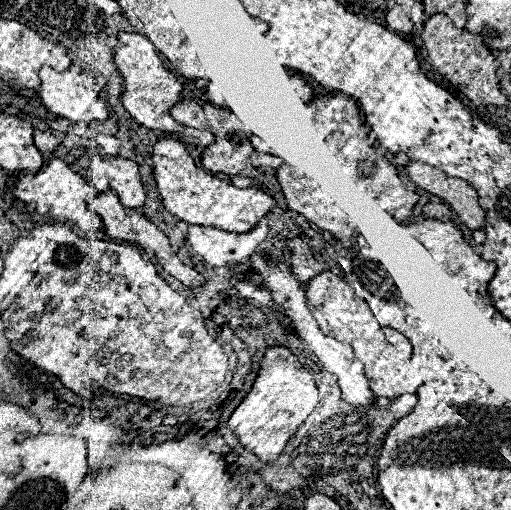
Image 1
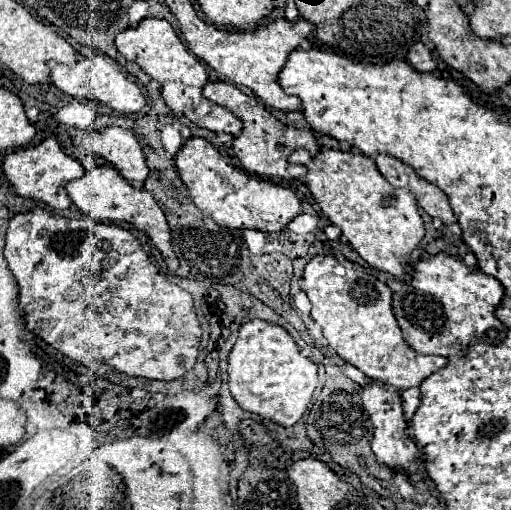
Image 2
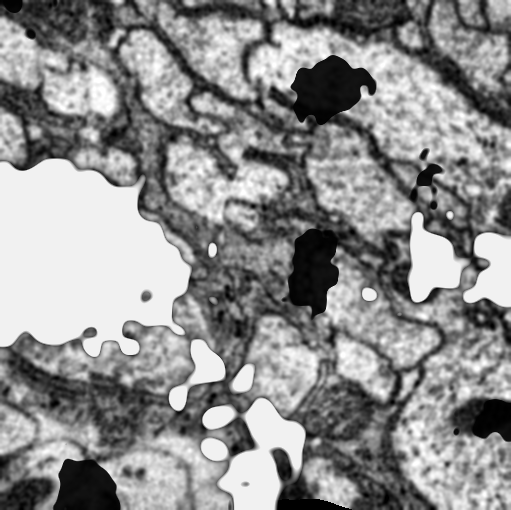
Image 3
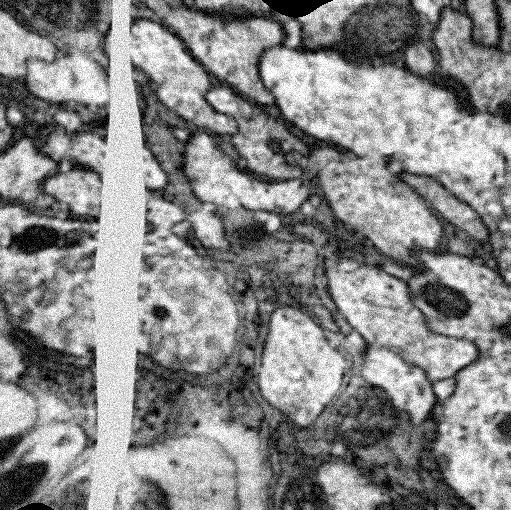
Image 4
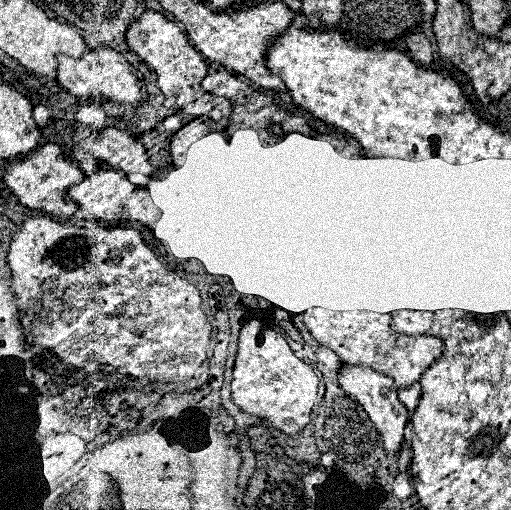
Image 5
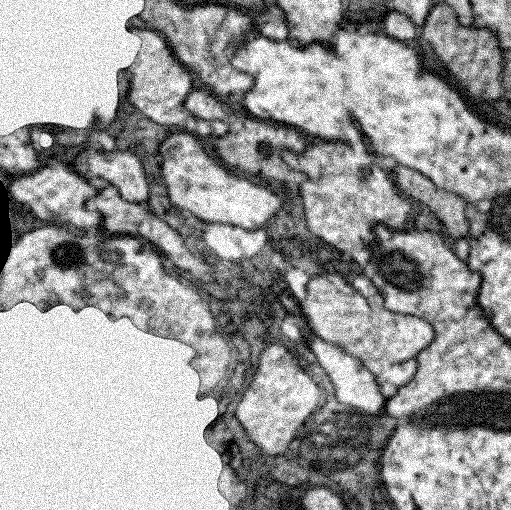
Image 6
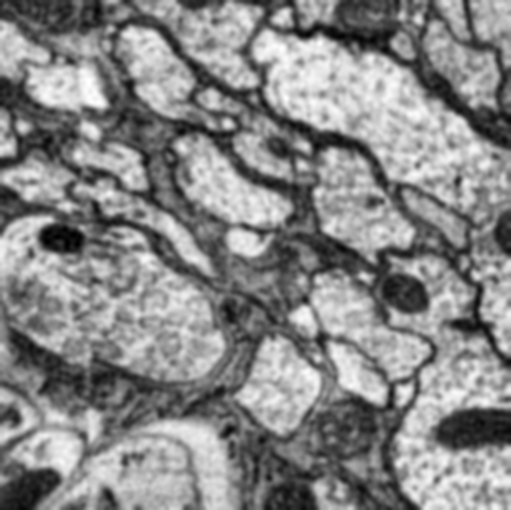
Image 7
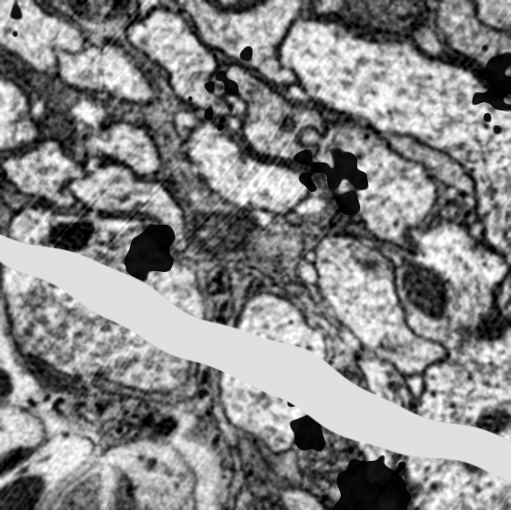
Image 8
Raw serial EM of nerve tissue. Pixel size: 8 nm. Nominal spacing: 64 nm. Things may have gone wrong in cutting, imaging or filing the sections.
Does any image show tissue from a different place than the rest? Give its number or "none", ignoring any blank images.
none

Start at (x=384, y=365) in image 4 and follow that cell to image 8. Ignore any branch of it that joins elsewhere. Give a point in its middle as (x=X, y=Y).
(x=389, y=387)

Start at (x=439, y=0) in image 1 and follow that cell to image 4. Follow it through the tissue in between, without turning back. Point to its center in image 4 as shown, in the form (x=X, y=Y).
(x=486, y=20)

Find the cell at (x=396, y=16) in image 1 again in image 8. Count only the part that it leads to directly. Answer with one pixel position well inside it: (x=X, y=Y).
(x=426, y=39)

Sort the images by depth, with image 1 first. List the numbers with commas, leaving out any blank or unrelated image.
1, 6, 7, 3, 4, 5, 8, 2

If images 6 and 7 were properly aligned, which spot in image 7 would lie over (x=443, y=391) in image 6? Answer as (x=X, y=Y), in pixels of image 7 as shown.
(x=444, y=407)

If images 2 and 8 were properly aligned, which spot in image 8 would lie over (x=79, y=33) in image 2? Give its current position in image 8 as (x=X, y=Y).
(x=88, y=22)

